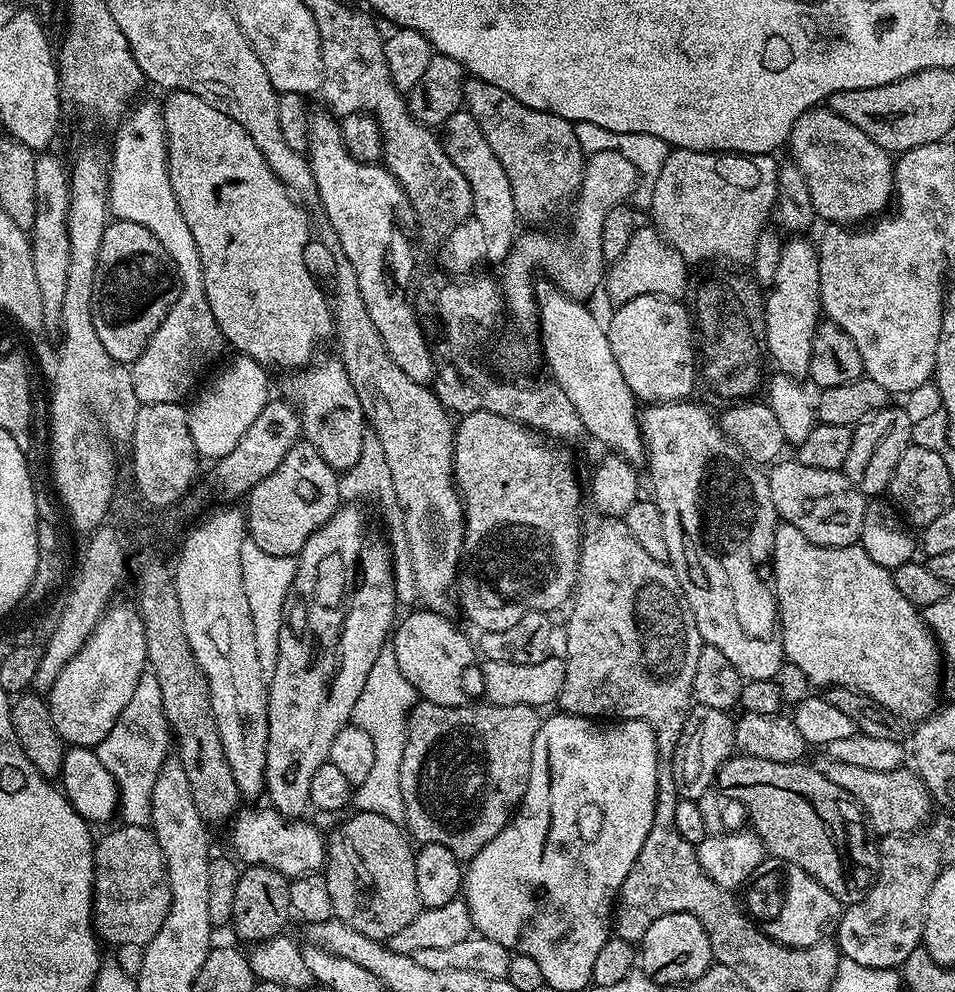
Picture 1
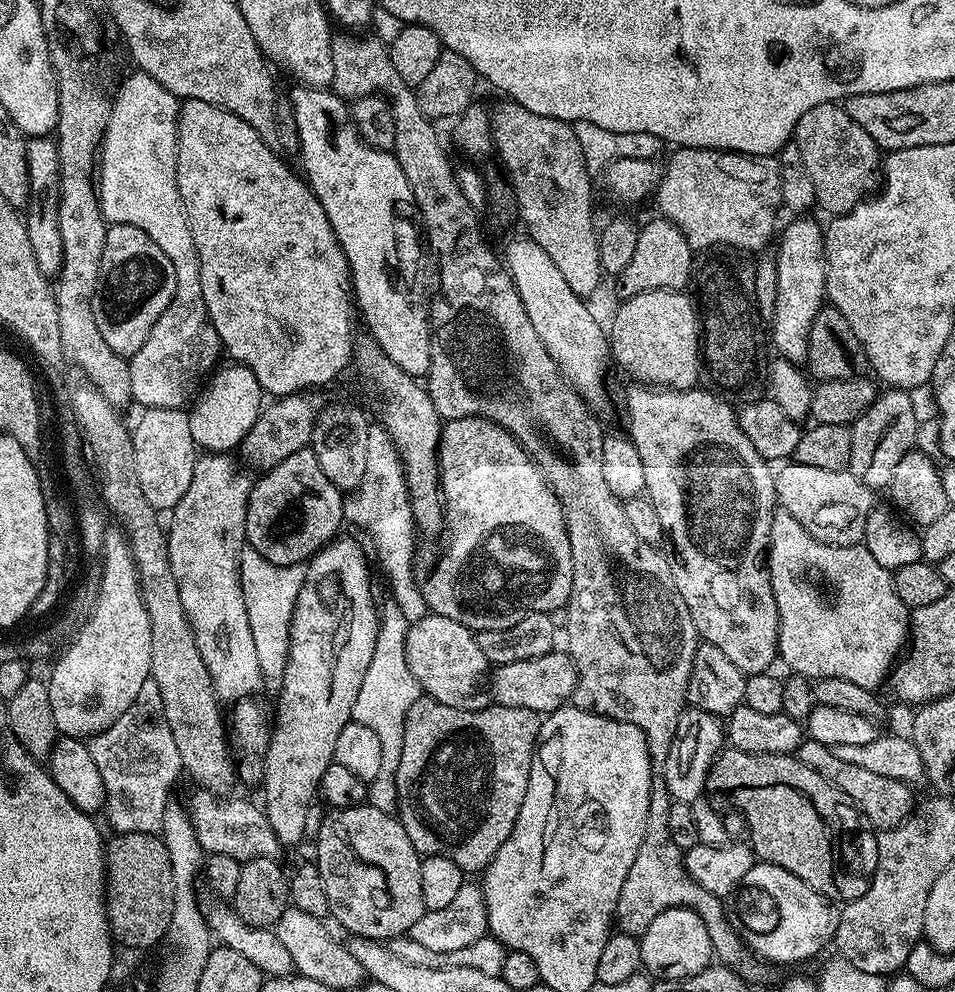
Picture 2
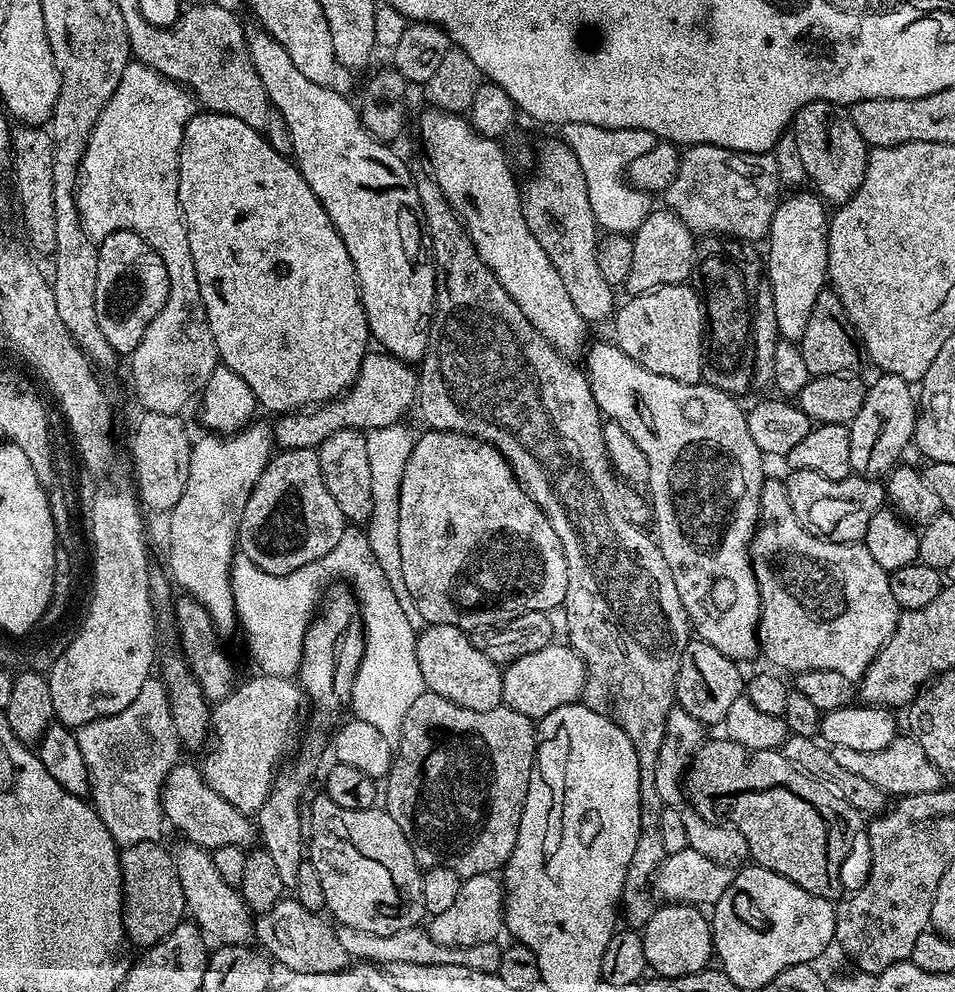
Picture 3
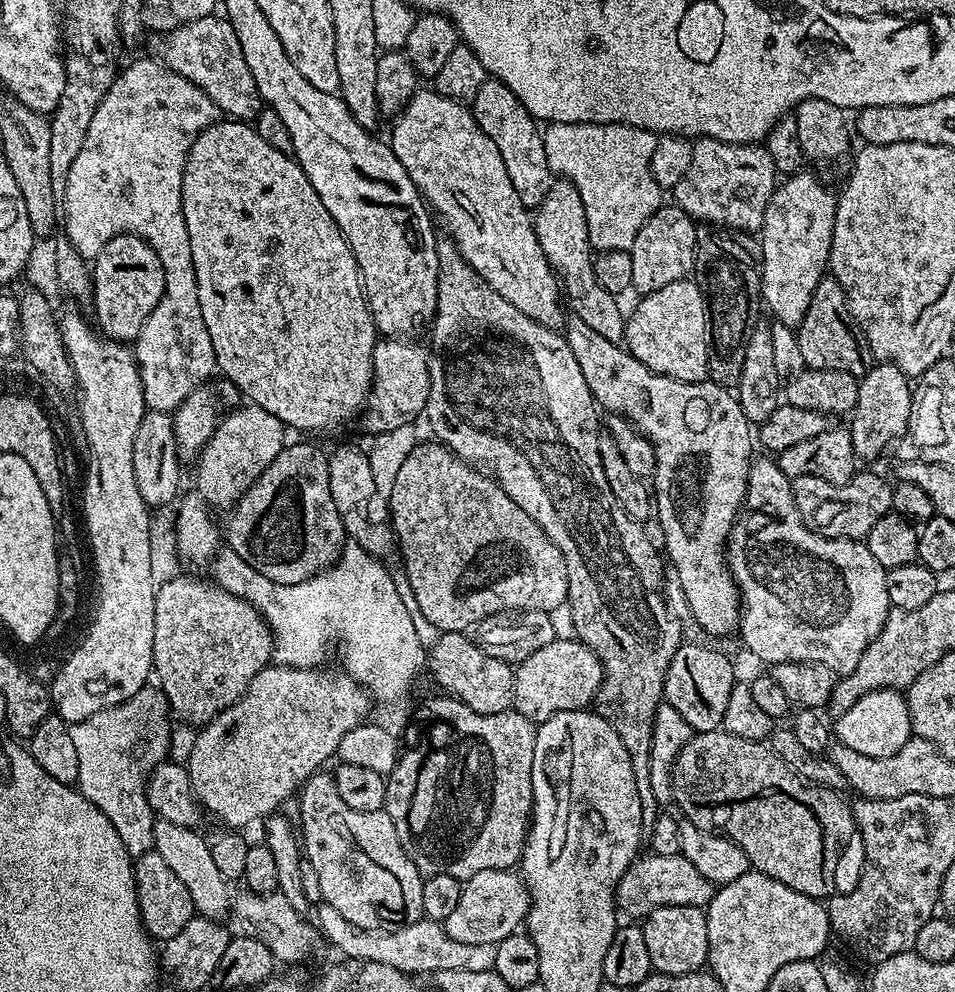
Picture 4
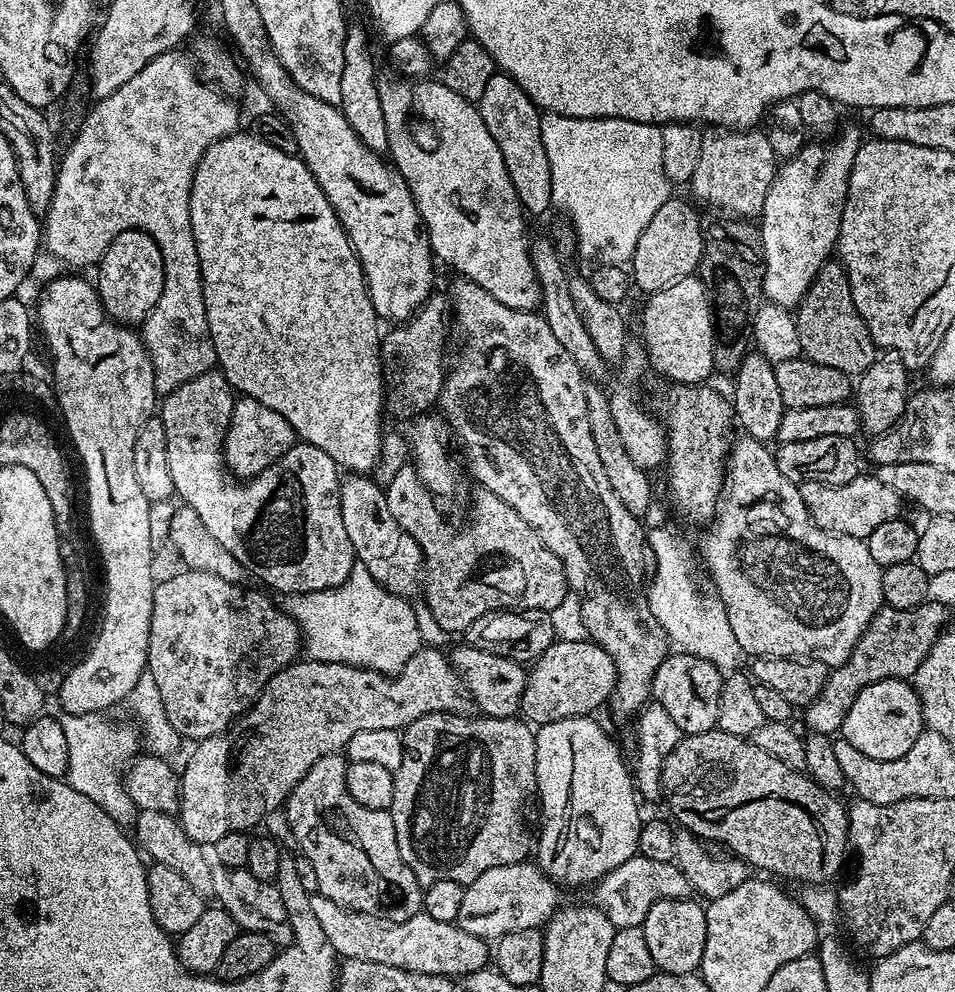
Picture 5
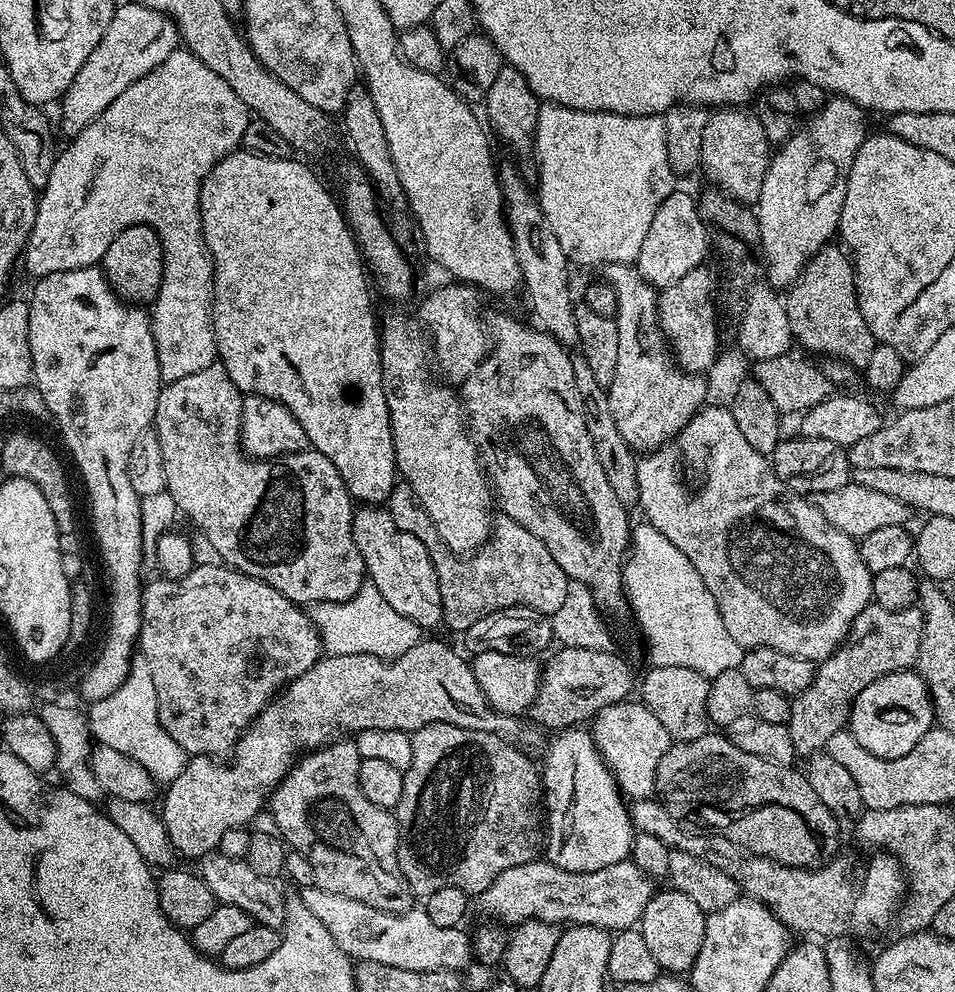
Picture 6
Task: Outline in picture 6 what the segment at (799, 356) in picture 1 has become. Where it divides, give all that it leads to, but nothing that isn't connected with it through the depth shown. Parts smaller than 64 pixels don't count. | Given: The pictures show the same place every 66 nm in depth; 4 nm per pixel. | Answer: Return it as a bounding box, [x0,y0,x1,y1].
[754,95,870,290]

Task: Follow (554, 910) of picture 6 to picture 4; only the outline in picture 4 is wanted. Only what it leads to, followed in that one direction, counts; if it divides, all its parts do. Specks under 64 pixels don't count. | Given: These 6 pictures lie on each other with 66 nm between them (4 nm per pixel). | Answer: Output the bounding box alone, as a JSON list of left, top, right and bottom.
[442,855,717,945]

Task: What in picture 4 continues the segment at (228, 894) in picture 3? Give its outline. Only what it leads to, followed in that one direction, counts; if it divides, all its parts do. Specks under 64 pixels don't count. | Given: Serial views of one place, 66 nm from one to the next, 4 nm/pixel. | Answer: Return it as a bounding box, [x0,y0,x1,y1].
[153,819,230,921]

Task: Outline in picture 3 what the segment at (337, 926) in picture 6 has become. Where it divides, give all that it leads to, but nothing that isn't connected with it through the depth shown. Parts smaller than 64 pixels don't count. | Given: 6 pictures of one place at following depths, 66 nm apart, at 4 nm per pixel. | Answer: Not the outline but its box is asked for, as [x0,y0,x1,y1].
[336,924,502,974]

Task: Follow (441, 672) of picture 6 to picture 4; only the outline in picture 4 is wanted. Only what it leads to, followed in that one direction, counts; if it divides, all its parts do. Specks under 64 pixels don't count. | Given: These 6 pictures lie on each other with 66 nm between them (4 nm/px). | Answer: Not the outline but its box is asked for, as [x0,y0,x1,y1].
[186,662,374,830]

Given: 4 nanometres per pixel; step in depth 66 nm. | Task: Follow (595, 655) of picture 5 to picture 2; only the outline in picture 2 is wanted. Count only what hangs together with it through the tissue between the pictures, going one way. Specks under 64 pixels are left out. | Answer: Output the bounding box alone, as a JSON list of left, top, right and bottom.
[490,650,576,714]

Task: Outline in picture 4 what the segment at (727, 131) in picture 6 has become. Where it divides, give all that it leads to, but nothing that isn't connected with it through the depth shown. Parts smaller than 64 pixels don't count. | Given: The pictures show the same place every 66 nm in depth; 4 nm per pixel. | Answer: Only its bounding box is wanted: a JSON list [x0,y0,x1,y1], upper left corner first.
[670,138,778,234]

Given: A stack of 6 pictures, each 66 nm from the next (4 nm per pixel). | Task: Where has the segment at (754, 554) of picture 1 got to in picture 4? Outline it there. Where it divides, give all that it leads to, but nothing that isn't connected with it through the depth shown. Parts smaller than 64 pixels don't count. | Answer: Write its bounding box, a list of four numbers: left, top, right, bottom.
[562,315,754,636]

